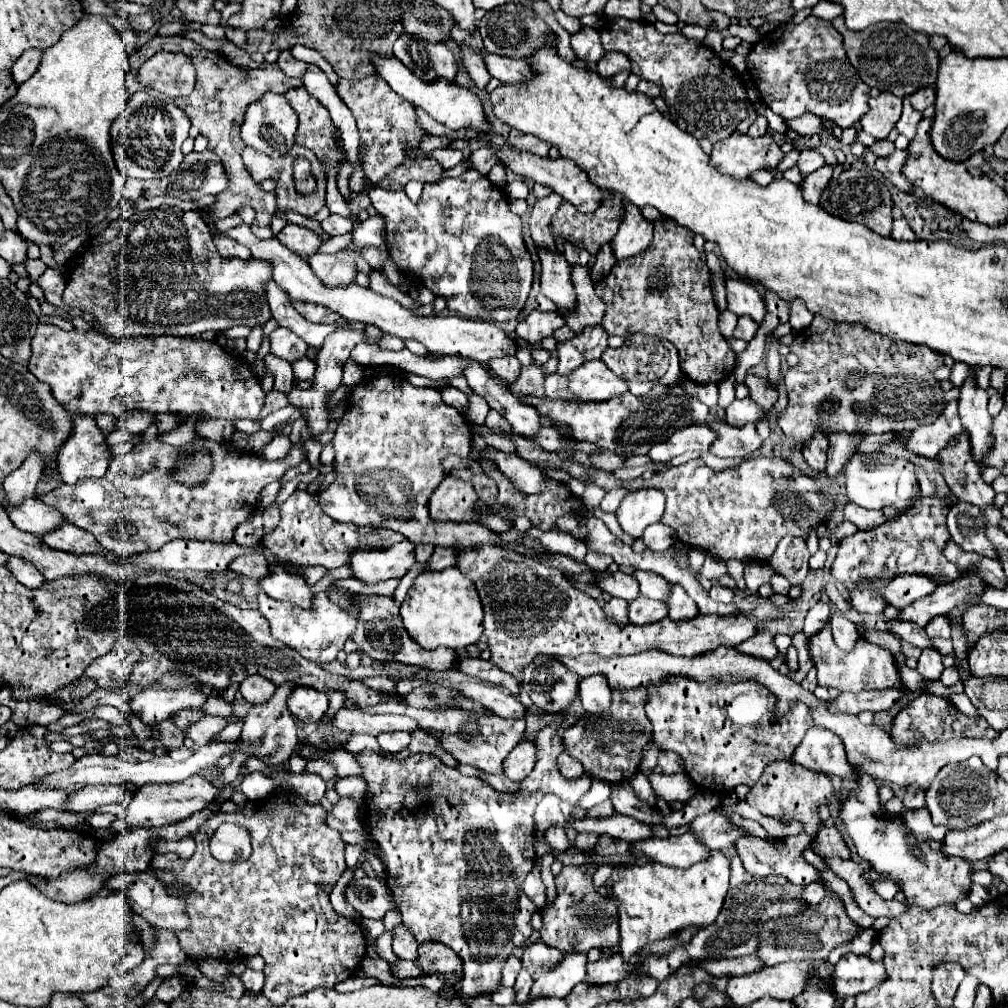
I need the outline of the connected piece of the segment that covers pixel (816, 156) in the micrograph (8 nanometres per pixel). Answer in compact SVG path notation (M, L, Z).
M802 150L800 154L800 160L798 160L798 168L800 168L800 174L806 176L818 168L824 166L824 156L816 150Z

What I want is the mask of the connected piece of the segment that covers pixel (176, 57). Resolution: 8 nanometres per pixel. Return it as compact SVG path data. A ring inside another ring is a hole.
M158 52L142 64L138 80L146 88L152 88L168 98L178 98L188 96L188 92L192 92L196 72L188 56L180 52Z

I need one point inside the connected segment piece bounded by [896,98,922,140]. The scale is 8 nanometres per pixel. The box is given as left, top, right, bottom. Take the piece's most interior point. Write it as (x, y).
(909, 120)

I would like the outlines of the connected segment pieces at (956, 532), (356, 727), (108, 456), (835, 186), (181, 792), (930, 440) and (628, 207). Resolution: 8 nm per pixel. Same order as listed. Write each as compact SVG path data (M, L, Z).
M958 502L952 506L948 514L948 530L952 540L966 552L976 552L998 560L996 548L986 536L986 520L978 506L968 502Z
M340 708L336 712L336 718L332 724L336 724L336 728L346 734L370 734L370 736L378 736L382 732L396 732L396 730L404 730L410 734L416 730L422 730L420 724L408 716L368 714L368 712L346 710L346 708Z
M78 414L78 416L72 416L72 420L74 420L74 432L58 452L58 462L56 462L58 476L66 484L76 484L78 480L88 476L102 478L112 460L112 450L108 448L108 444L104 444L106 442L104 432L96 426L96 418L92 414Z
M844 170L838 178L832 180L832 184L828 184L828 188L822 194L820 206L832 214L838 216L842 220L852 220L852 222L860 222L864 226L868 226L870 230L878 232L880 236L890 236L892 230L892 198L890 198L890 190L886 184L886 178L880 176L880 172L874 170L872 172L864 172L864 170Z
M190 776L182 782L172 782L172 784L146 784L134 794L132 804L128 806L128 820L132 820L132 826L142 826L142 828L166 826L176 820L186 820L192 814L204 810L218 796L220 796L220 786L216 786L204 776Z
M952 400L946 404L944 412L936 418L934 424L928 426L918 426L910 438L904 442L906 450L924 456L924 458L934 458L948 440L956 438L962 432L960 426L960 416L958 416L958 400Z
M624 200L624 216L620 222L620 230L610 242L616 260L626 260L644 252L650 242L652 222L648 222L634 204L628 204L628 200Z

